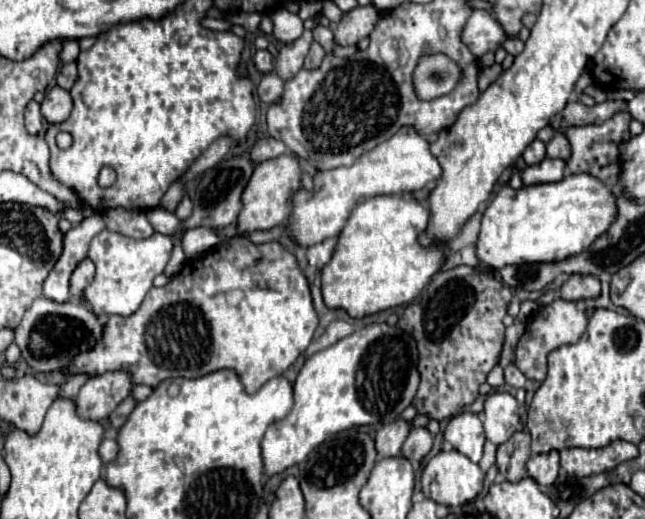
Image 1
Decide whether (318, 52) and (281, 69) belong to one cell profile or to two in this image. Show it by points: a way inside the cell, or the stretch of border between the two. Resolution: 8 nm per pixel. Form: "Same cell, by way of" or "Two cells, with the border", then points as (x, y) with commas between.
Two cells, with the border (303, 68), (305, 58), (307, 57), (310, 45), (312, 44), (313, 40)

